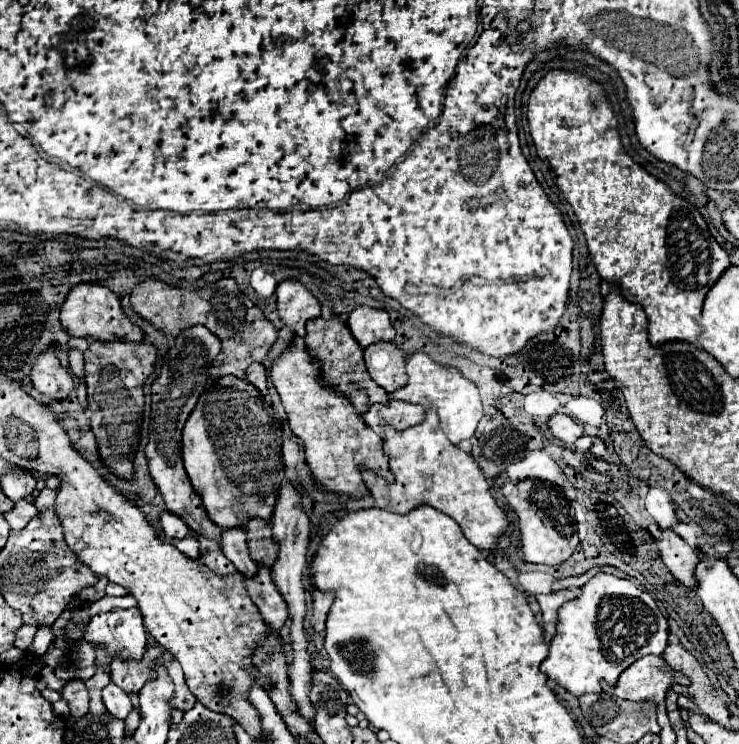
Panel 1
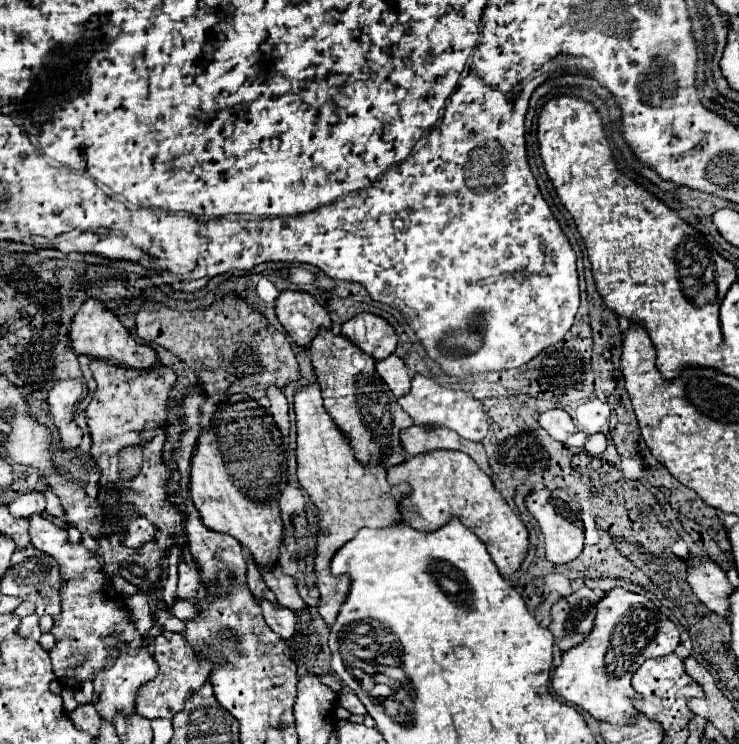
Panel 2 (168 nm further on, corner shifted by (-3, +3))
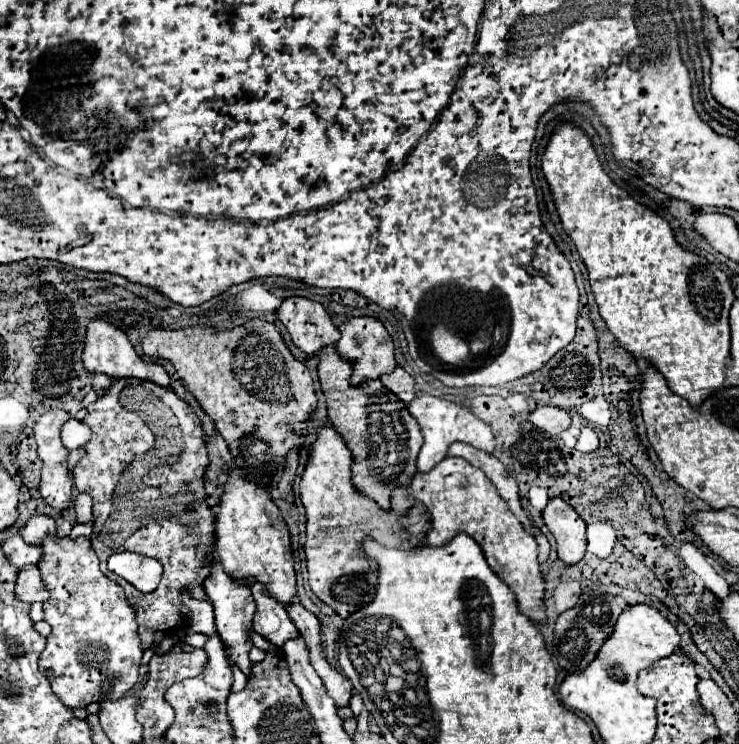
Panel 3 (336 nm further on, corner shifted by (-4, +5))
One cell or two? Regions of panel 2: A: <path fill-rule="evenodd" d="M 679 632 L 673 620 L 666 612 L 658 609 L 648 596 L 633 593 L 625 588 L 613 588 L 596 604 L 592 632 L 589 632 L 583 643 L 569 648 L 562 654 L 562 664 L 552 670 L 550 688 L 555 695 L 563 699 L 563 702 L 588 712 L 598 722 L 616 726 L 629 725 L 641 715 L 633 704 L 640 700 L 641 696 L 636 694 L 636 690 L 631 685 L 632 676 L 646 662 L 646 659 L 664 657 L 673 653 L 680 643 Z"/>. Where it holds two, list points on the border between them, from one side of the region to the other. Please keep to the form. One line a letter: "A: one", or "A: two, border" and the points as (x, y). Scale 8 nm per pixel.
A: one

